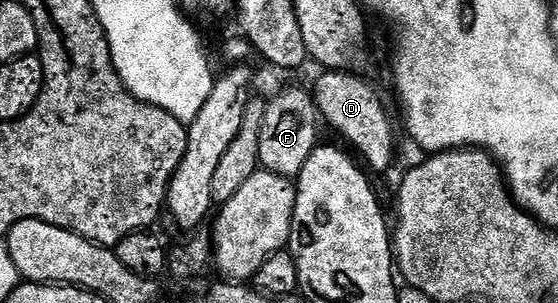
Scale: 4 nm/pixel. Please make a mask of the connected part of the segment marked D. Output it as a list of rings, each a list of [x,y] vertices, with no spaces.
[[[323,72],[315,86],[313,102],[322,121],[326,125],[328,122],[345,141],[352,142],[359,149],[358,157],[368,167],[371,165],[375,170],[387,170],[395,158],[395,134],[391,131],[391,118],[382,100],[375,95],[374,88],[359,78],[362,77],[351,72]]]

